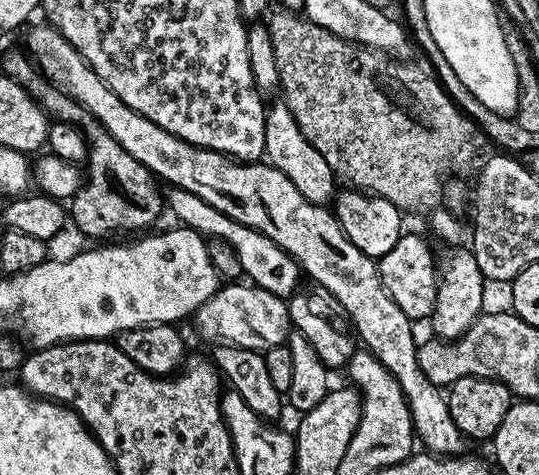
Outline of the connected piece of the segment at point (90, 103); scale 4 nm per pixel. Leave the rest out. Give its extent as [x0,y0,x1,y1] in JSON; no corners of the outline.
[25,22,464,456]

